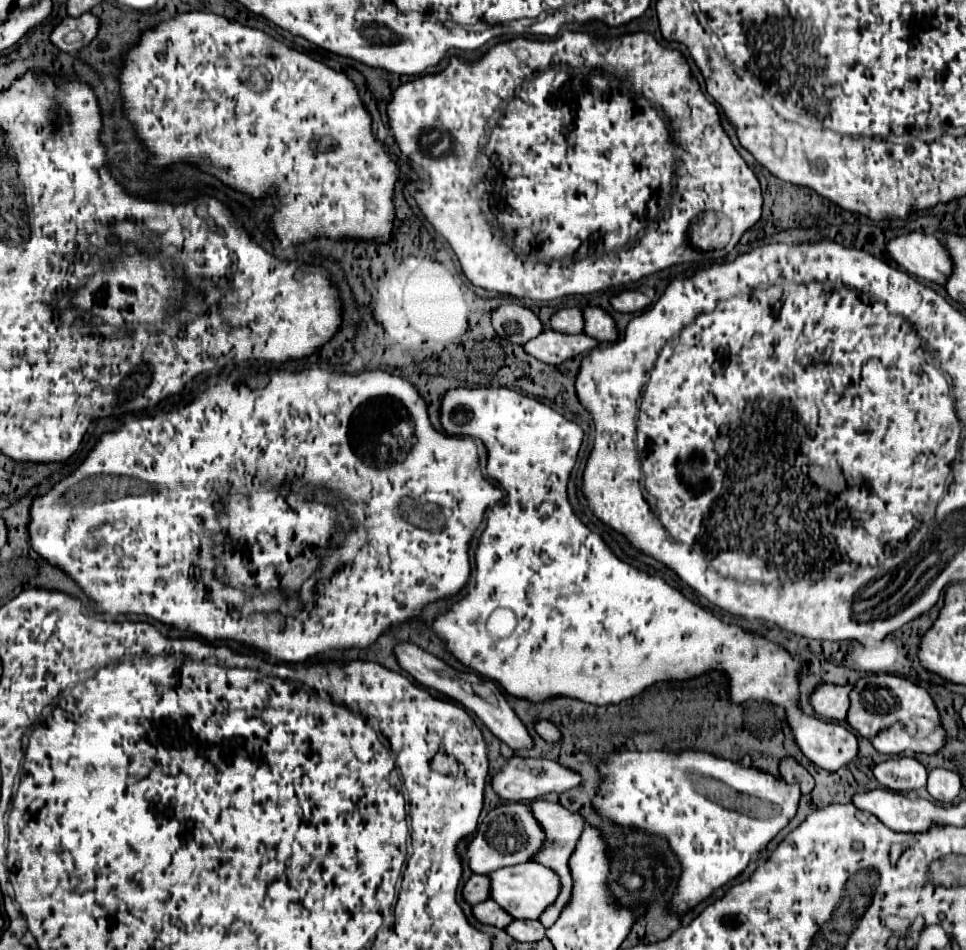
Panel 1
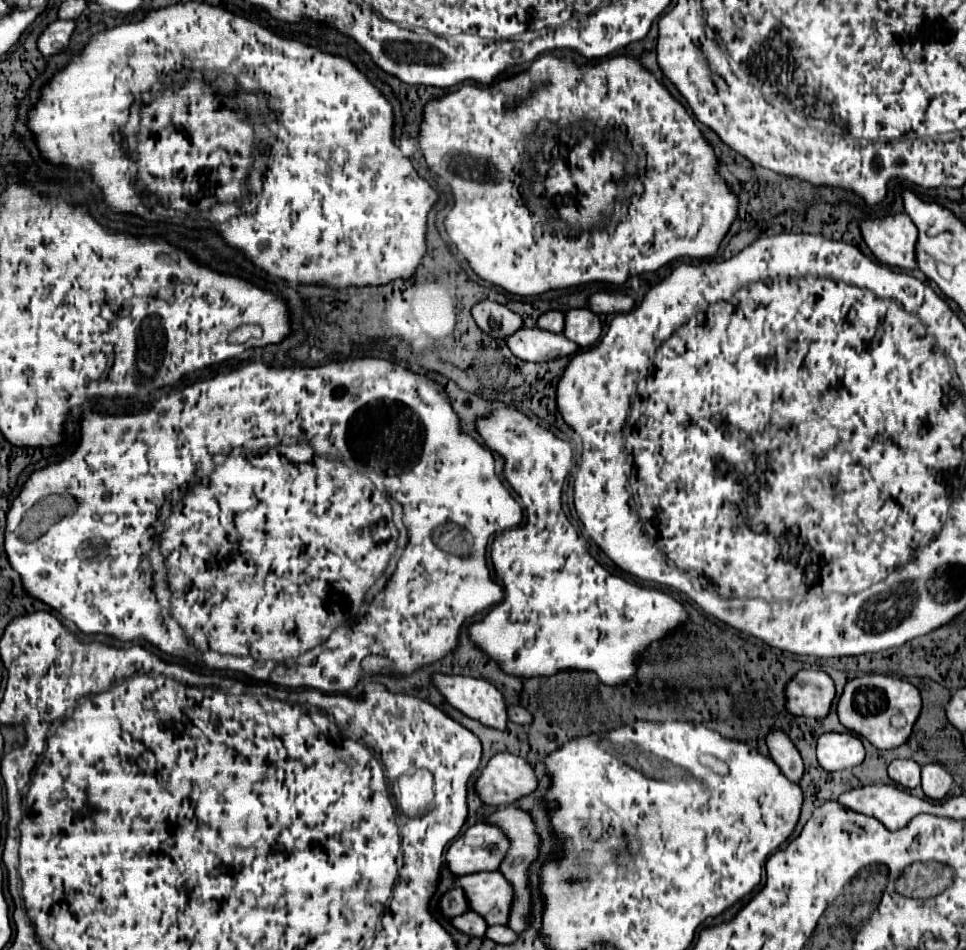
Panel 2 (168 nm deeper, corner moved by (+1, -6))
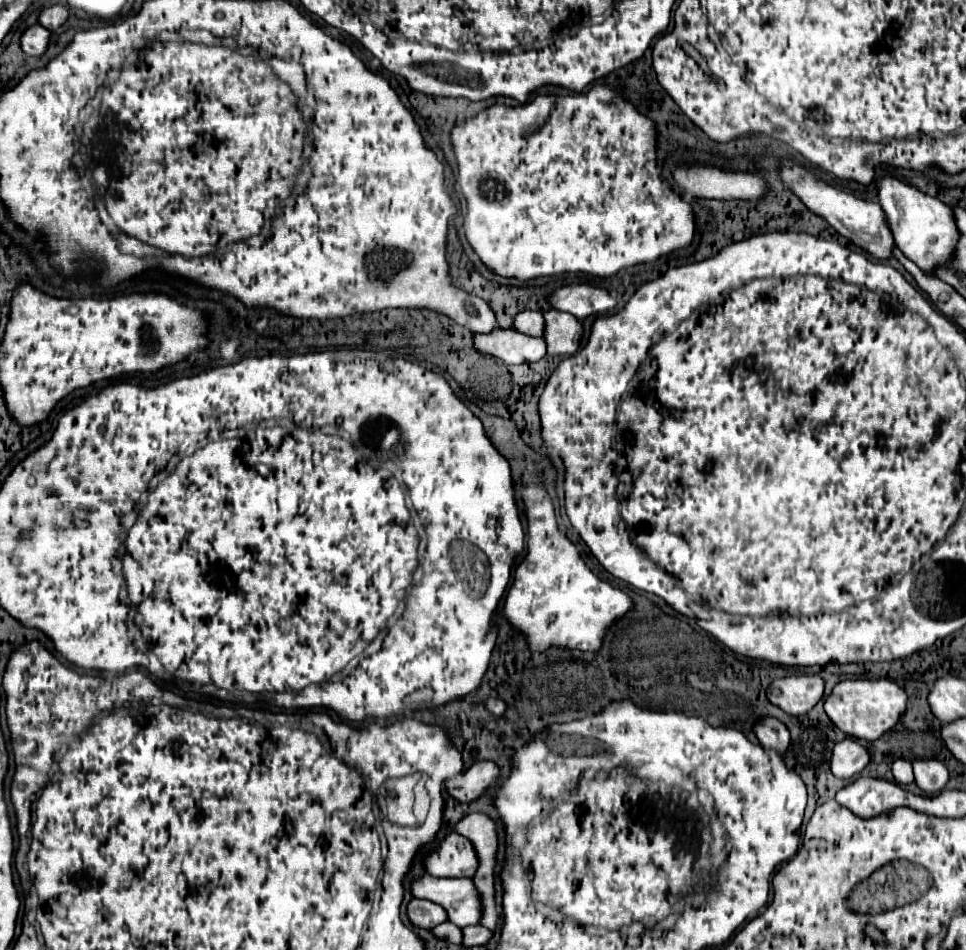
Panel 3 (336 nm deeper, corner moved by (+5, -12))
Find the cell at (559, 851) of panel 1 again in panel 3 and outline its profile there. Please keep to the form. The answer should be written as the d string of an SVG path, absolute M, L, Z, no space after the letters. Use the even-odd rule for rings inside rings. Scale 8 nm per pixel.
M471 813L455 827L457 833L471 839L479 849L479 871L475 873L475 887L483 895L483 925L491 931L497 927L497 901L495 901L495 865L497 865L497 823L485 813Z

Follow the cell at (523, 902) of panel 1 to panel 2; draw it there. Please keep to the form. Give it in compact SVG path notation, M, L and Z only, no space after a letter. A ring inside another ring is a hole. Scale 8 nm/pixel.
M471 873L457 877L471 911L479 913L487 925L505 925L513 899L513 889L507 879L495 873Z

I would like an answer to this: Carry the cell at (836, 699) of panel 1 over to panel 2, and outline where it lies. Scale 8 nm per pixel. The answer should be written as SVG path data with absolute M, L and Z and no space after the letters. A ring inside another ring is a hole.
M799 671L785 691L785 705L793 715L825 717L835 697L835 685L825 671Z

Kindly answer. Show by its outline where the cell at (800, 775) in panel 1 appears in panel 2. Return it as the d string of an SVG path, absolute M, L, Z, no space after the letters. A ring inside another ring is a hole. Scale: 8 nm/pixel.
M781 729L775 733L769 733L767 747L769 747L771 759L781 767L781 771L789 777L789 781L797 783L803 775L803 761L793 741L787 739L787 733L783 733Z

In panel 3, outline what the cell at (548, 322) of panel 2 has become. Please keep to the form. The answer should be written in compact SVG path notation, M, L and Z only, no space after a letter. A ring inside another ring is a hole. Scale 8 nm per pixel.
M523 311L515 317L513 327L525 335L533 335L533 337L543 337L545 331L545 321L541 313L535 311Z

